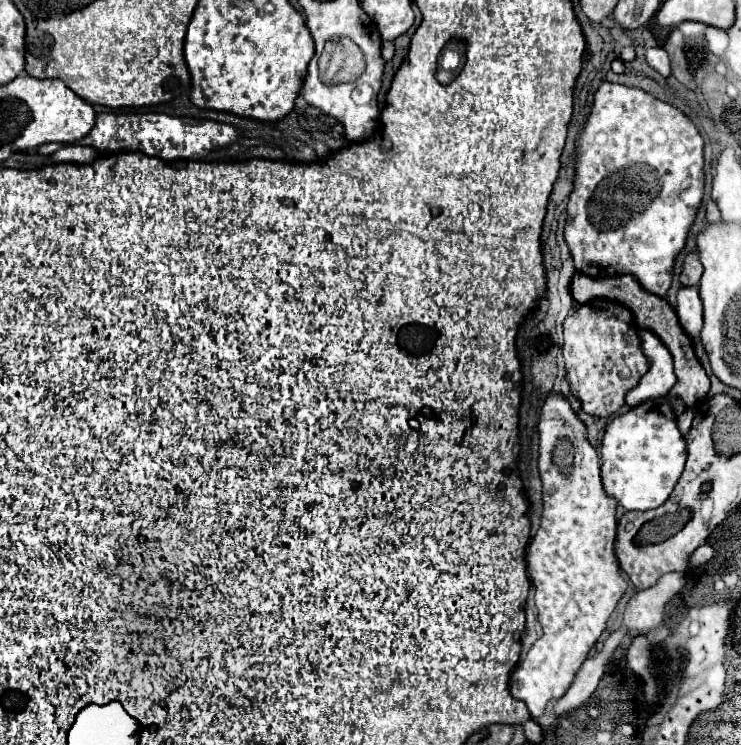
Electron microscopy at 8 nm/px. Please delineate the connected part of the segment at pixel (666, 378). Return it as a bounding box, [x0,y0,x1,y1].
[626,327,676,407]

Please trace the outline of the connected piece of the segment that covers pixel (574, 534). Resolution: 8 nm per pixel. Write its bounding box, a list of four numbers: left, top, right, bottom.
[510,393,628,719]

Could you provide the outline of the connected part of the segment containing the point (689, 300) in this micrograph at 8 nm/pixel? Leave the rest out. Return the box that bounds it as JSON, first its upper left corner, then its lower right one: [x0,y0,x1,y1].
[676,287,704,339]

